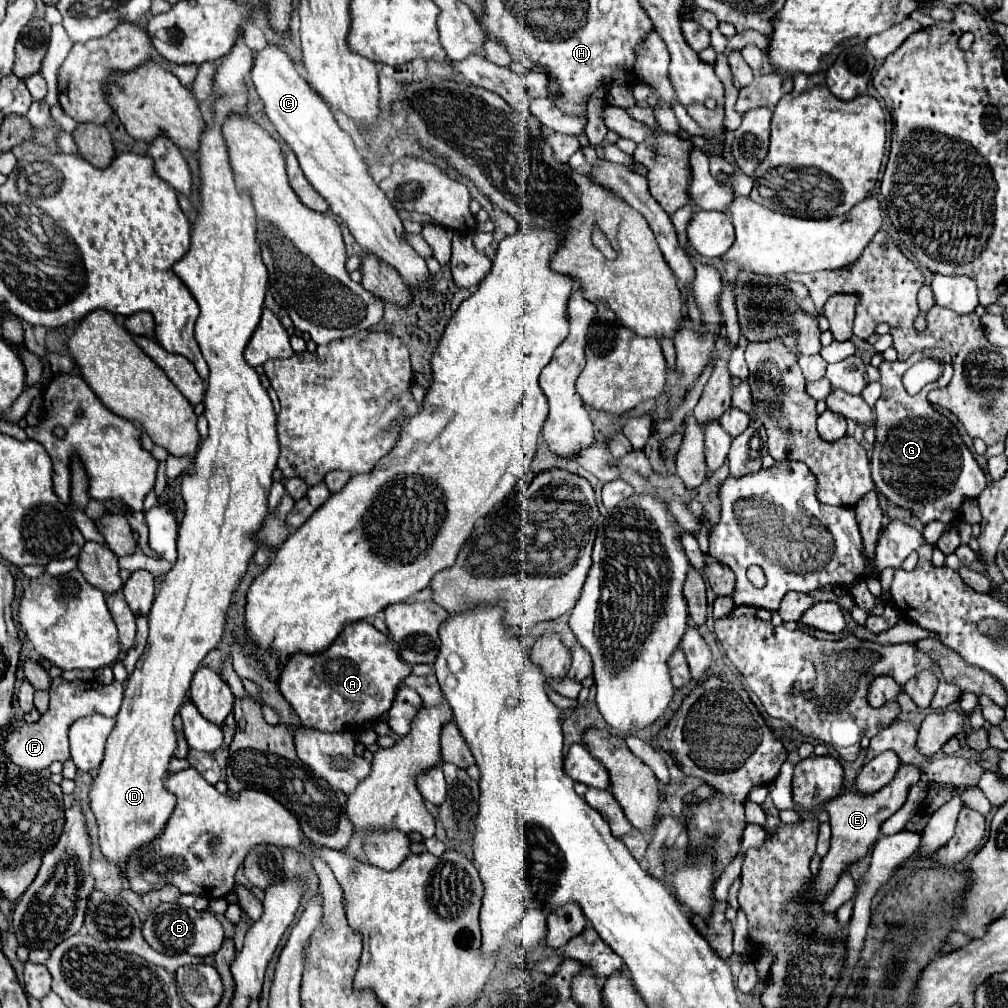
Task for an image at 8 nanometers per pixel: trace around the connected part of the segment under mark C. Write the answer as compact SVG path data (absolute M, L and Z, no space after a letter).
M268 44L264 50L254 54L250 74L256 92L264 102L264 114L296 154L308 182L330 204L330 210L348 224L362 250L374 252L380 260L388 262L412 286L424 284L428 280L426 262L408 242L402 240L404 228L394 206L372 180L368 168L364 168L364 160L350 134L338 126L326 102L306 86L290 56L280 46Z

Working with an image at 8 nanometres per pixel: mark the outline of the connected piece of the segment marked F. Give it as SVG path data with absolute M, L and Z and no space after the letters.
M54 678L52 680L52 686L50 686L50 708L46 714L40 716L40 720L32 726L24 724L22 728L14 730L6 744L4 744L4 752L6 756L30 770L30 772L40 772L44 768L48 768L52 762L60 760L64 762L68 756L70 756L70 746L68 746L68 728L74 720L82 718L82 716L88 716L88 714L94 714L94 712L100 712L104 716L116 716L118 710L120 710L120 704L122 704L122 690L124 686L120 682L112 682L112 684L98 684L98 682L68 682L64 678Z

